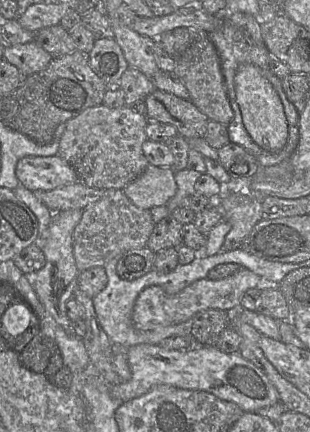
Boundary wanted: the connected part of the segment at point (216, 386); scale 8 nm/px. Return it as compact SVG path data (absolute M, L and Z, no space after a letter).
M140 344L128 349L126 356L131 370L130 380L109 389L110 395L122 402L141 397L158 385L206 391L237 404L245 413L257 412L280 401L275 386L267 376L239 353L225 353L210 345L181 351L165 349L160 345Z

